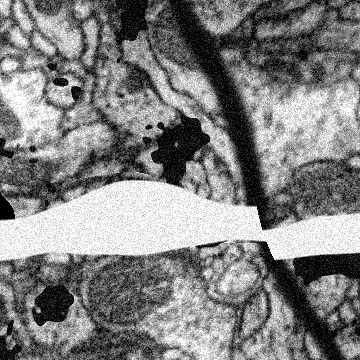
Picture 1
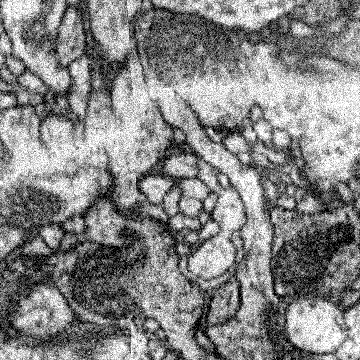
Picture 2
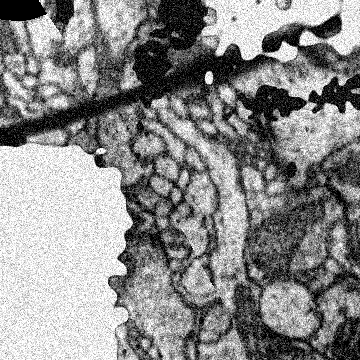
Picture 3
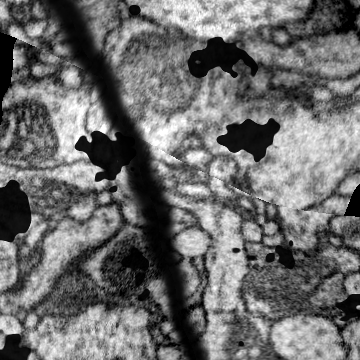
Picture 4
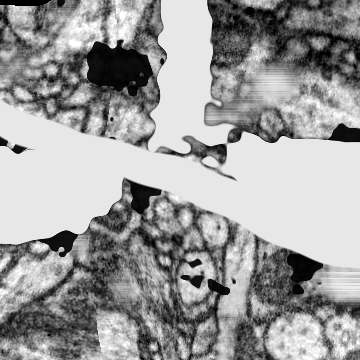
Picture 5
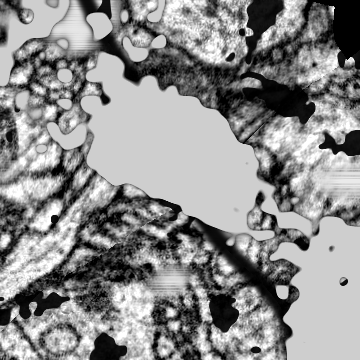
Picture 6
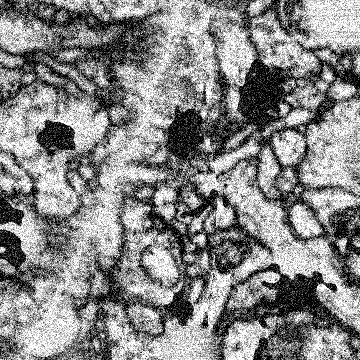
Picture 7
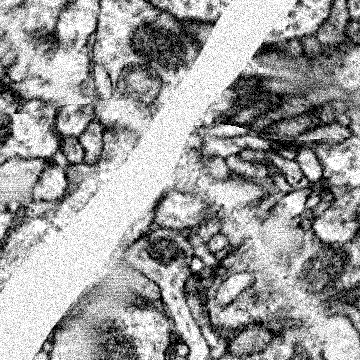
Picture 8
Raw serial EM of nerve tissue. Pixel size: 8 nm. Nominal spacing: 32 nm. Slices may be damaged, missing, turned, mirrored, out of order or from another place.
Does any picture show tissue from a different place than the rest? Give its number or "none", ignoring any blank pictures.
none

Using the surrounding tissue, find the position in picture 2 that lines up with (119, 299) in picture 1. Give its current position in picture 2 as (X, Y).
(101, 291)

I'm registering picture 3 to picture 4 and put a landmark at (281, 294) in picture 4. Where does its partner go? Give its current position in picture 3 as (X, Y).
(271, 254)

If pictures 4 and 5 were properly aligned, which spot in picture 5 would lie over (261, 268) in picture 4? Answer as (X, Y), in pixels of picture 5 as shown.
(266, 261)

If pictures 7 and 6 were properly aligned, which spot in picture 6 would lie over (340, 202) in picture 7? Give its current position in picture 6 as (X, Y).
(12, 195)

